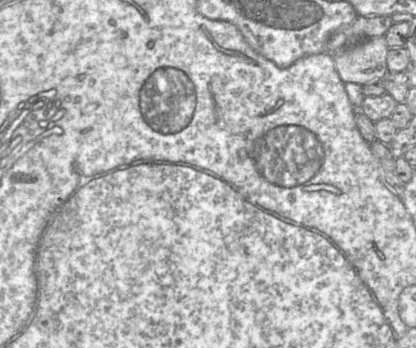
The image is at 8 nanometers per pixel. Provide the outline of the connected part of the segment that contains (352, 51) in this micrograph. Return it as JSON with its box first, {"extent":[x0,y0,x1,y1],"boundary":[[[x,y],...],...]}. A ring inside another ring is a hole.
{"extent":[333,36,388,85],"boundary":[[[379,36],[366,39],[337,52],[333,56],[340,79],[344,84],[358,85],[383,80],[388,72],[388,49],[385,36]]]}

